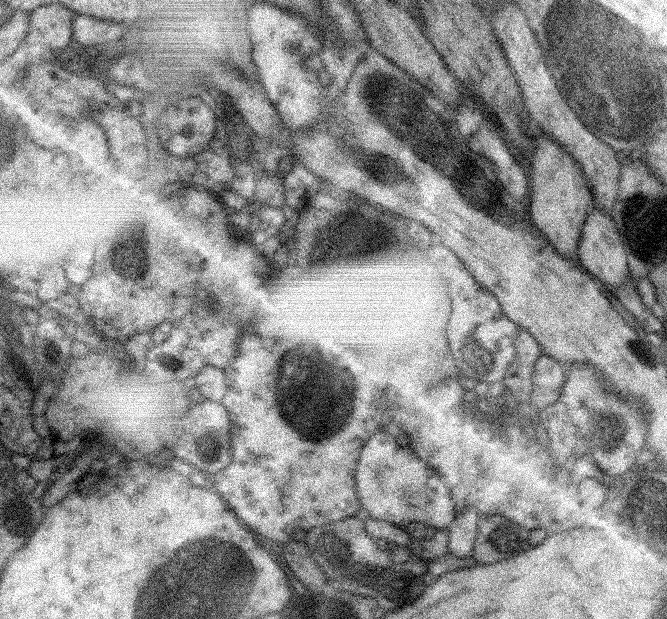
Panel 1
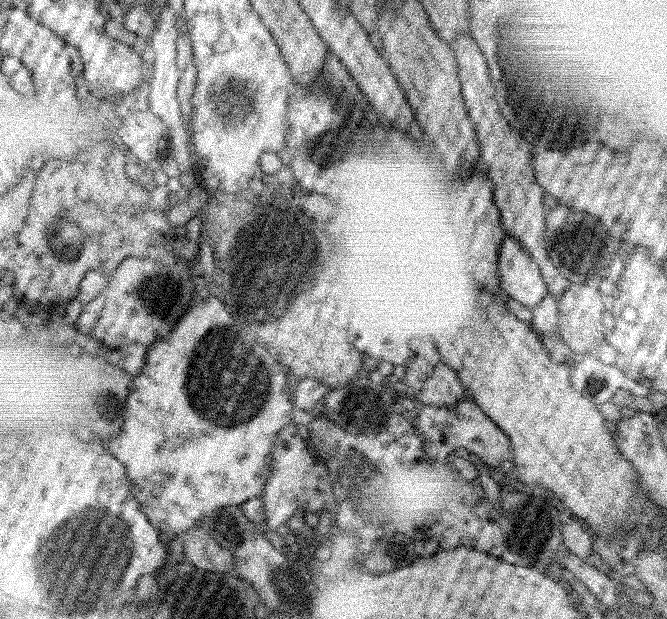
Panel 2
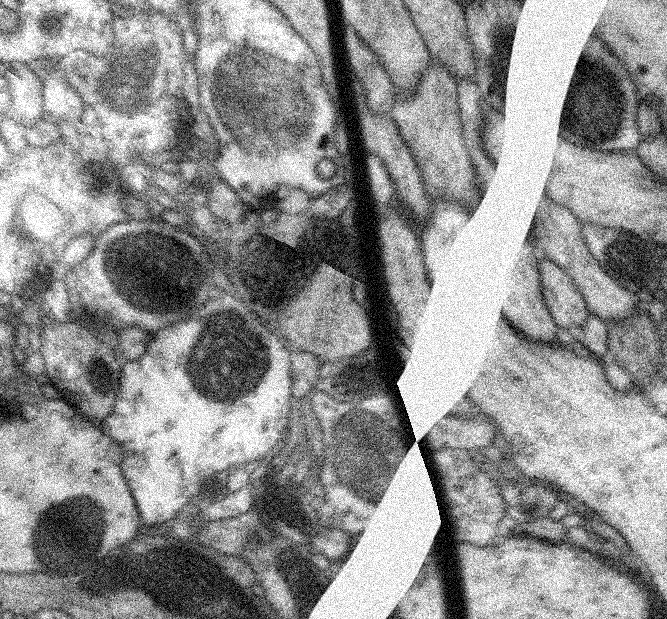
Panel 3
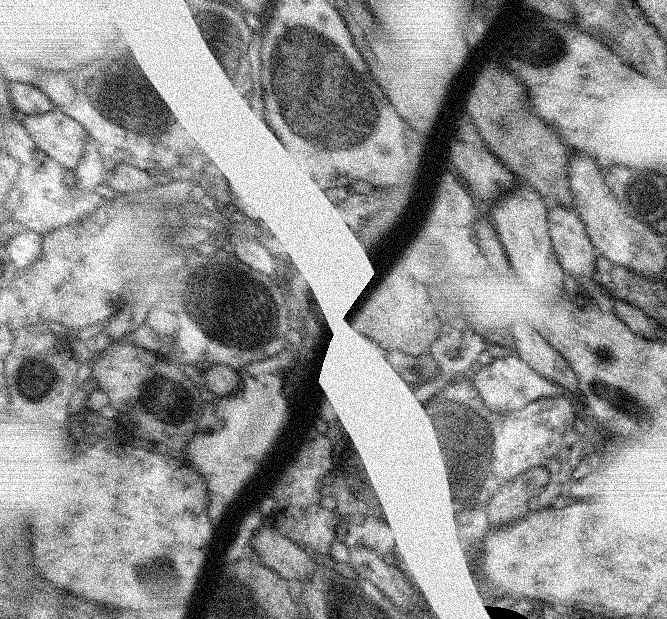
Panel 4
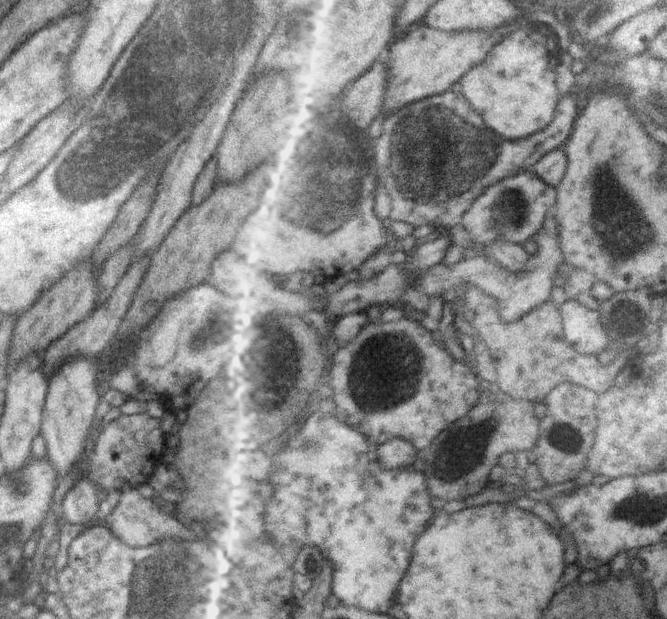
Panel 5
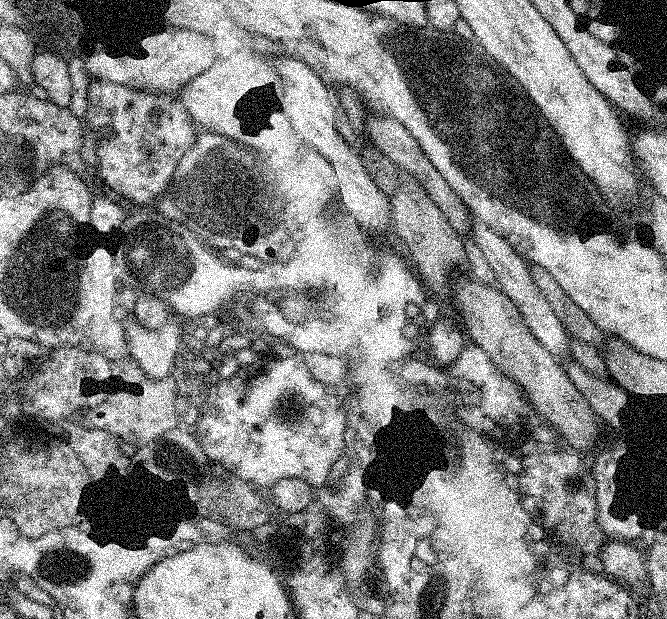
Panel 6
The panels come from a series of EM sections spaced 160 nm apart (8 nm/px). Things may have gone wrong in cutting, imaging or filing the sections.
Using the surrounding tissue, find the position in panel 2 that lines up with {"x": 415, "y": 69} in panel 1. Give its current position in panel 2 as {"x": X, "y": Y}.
{"x": 348, "y": 48}

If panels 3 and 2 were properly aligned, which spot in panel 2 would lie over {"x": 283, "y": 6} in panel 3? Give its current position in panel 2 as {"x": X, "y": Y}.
{"x": 270, "y": 12}

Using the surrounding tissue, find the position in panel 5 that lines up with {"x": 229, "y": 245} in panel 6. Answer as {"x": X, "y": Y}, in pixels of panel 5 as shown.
{"x": 426, "y": 210}

